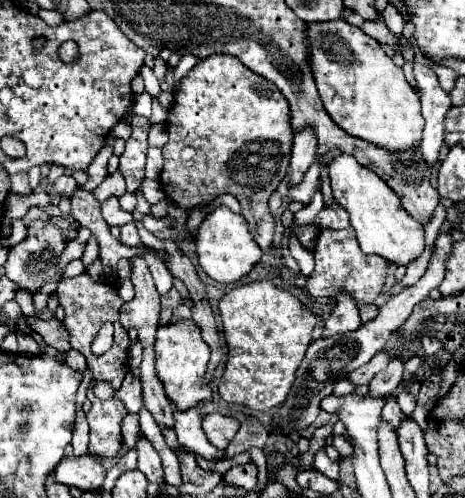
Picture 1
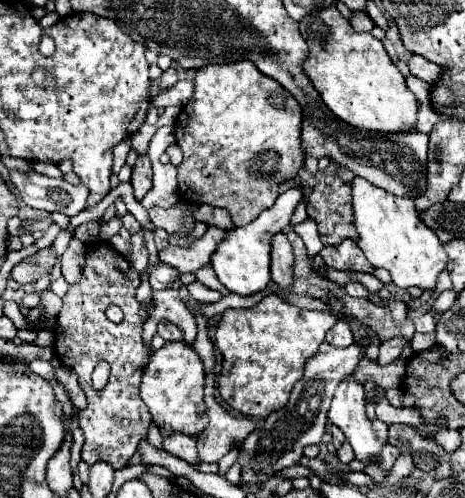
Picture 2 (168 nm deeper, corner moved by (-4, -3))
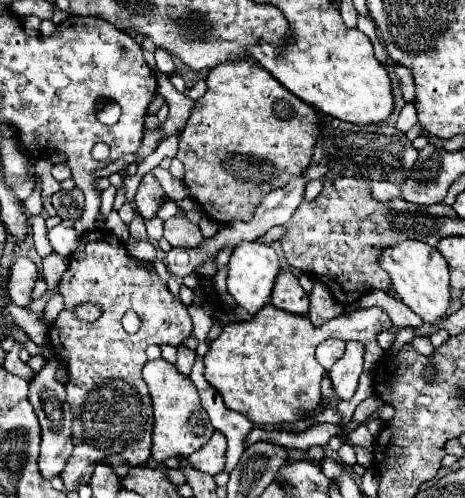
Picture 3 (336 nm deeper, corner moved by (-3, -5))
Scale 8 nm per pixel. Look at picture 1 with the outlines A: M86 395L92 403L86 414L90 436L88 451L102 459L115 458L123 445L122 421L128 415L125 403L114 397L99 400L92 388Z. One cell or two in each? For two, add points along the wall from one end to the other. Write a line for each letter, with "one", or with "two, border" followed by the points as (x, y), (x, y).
A: one

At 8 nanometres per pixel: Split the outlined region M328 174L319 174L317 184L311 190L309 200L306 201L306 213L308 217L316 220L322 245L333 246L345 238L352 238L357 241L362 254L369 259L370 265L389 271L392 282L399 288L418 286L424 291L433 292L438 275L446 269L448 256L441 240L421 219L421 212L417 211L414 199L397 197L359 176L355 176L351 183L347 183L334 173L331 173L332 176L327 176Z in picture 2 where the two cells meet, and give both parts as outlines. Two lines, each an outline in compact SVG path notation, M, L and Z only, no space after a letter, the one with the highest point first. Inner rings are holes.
M331 173L332 176L327 176L328 174L319 174L317 184L311 190L309 200L306 201L306 213L308 217L316 220L323 246L336 245L345 238L357 241L358 234L354 225L350 183L344 182L334 173Z
M359 176L351 180L350 193L357 244L370 265L389 271L392 282L399 288L418 286L433 292L438 275L446 269L448 256L441 240L421 219L414 199L397 197Z

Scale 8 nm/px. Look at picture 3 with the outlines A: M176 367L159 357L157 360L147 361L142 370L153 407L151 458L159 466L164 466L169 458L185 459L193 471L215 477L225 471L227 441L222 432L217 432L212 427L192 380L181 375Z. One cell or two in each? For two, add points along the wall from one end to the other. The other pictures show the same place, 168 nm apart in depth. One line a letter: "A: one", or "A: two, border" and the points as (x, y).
A: two, border (215, 431), (198, 450), (194, 451), (186, 459)

